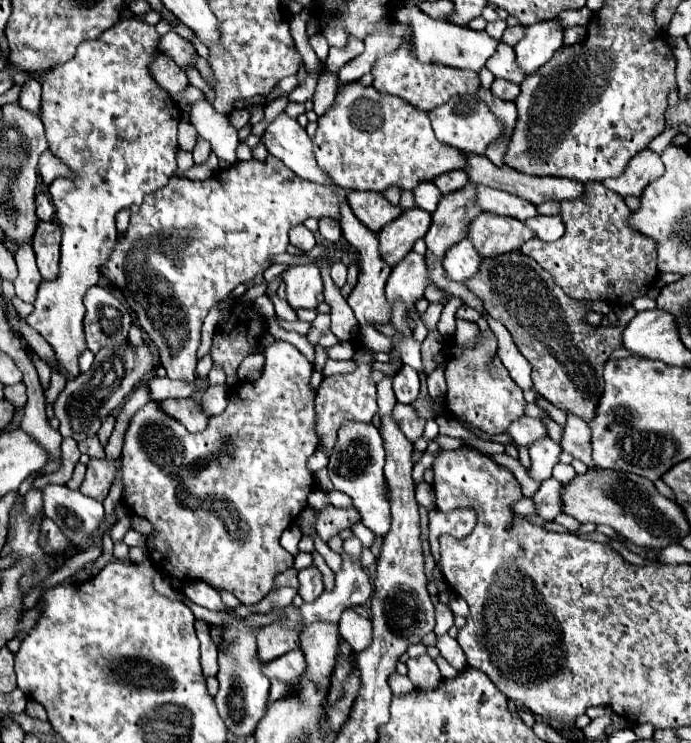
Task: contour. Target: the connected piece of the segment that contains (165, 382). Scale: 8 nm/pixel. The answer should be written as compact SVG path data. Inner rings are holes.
M153 377L149 381L149 399L153 401L165 401L169 397L191 397L195 395L195 385L185 383L185 381L173 381L167 377Z

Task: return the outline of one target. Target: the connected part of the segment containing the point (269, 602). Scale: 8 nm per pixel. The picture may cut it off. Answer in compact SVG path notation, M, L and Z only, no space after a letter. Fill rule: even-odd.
M282 587L272 590L263 600L251 606L240 605L238 607L239 617L245 618L250 614L265 614L279 607L280 609L292 604L293 598L297 594L297 590L292 587Z

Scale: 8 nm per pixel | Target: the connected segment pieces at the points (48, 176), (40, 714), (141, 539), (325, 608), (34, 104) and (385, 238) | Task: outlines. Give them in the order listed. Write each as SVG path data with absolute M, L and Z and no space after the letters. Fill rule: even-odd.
M45 151L39 159L39 175L49 185L57 177L73 177L75 173L69 171L69 167L65 167L65 163L57 159L57 155L53 155L51 151Z
M30 699L26 705L25 713L30 717L39 719L40 721L47 721L47 712L45 708L33 699Z
M130 529L124 536L124 542L129 547L146 547L146 537L134 529Z
M347 551L341 553L343 565L335 573L335 587L331 591L323 591L313 603L303 603L301 621L293 627L299 635L309 623L325 621L325 623L339 623L341 611L355 605L365 605L373 593L369 583L369 575L363 571L361 561L353 561Z
M29 79L23 85L19 105L25 107L27 111L33 111L33 115L41 117L41 85L39 85L37 79Z
M413 207L407 209L397 221L383 227L377 235L381 259L389 267L395 267L413 249L415 241L427 233L427 221L431 221L431 213Z

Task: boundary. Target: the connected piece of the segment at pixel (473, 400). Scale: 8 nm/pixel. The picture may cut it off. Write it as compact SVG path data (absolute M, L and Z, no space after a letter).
M481 333L475 349L459 351L459 347L453 345L445 379L447 379L447 395L443 405L447 413L465 419L467 423L479 427L489 435L503 433L511 421L523 417L523 405L525 405L523 391L499 361L495 335L485 337Z

